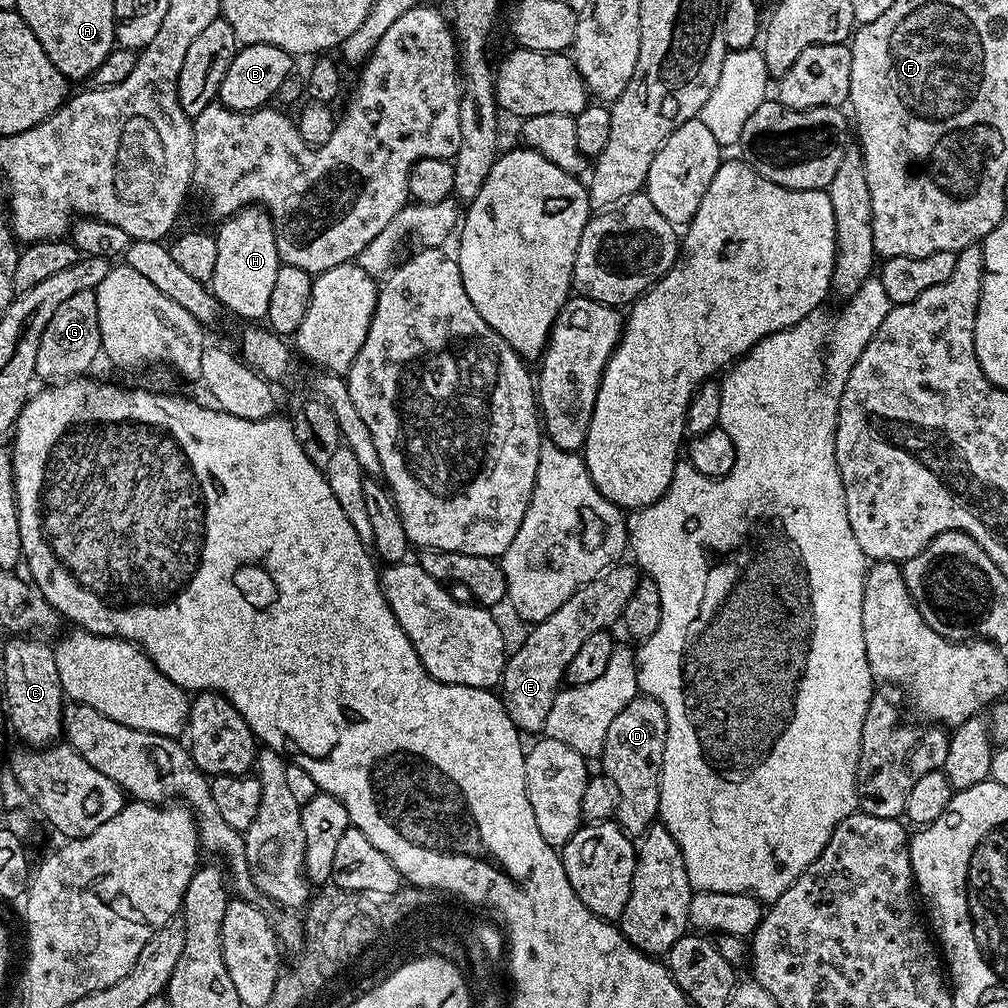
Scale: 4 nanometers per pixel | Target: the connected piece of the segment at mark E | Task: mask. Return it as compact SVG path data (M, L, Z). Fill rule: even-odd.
M621 563L602 573L598 578L586 582L550 618L541 624L531 625L527 629L528 637L520 644L516 653L509 655L504 662L504 671L498 680L498 695L504 704L510 722L521 734L528 732L543 733L550 706L556 693L566 680L566 673L574 654L593 634L609 631L612 623L619 621L626 610L626 602L634 595L634 586L638 586L641 573L635 563Z

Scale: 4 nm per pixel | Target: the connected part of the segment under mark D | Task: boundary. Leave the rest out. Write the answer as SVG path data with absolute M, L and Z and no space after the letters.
M637 694L614 718L606 732L598 764L616 788L615 823L629 836L639 837L657 819L660 810L660 756L668 733L666 714L654 698Z

